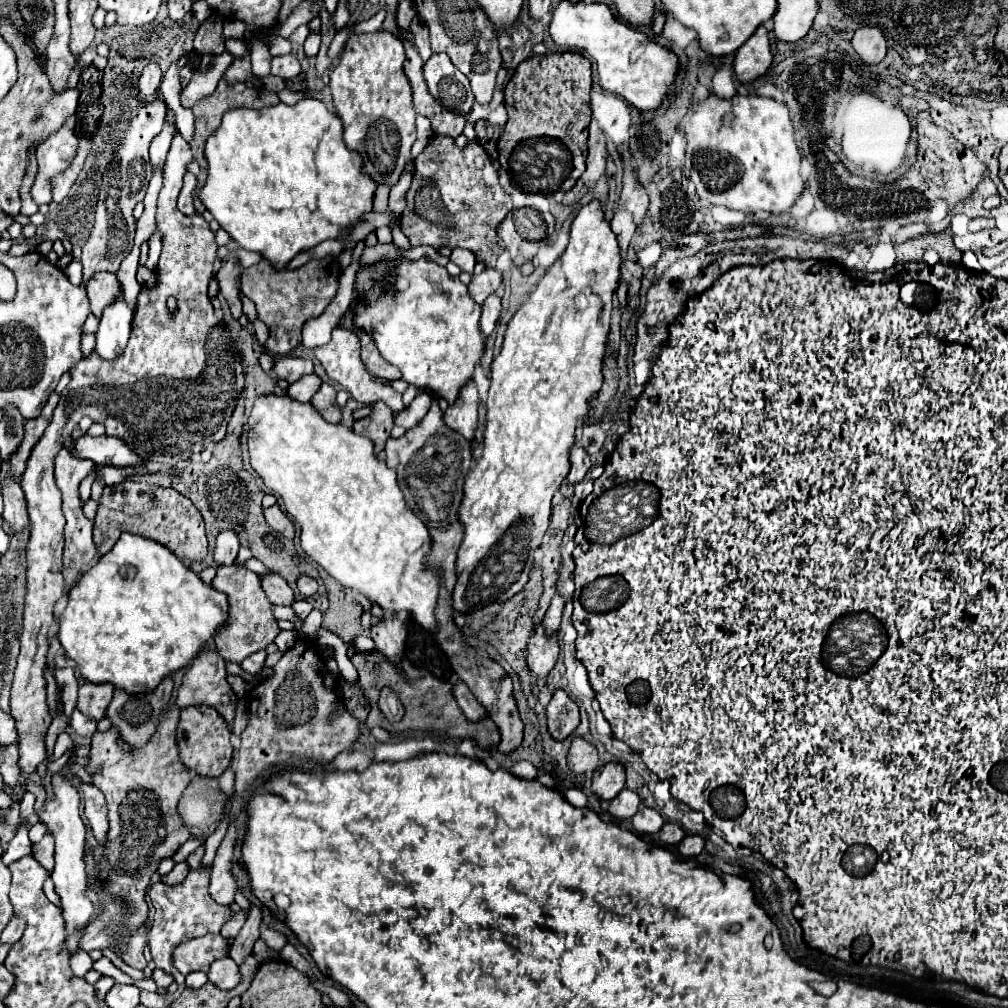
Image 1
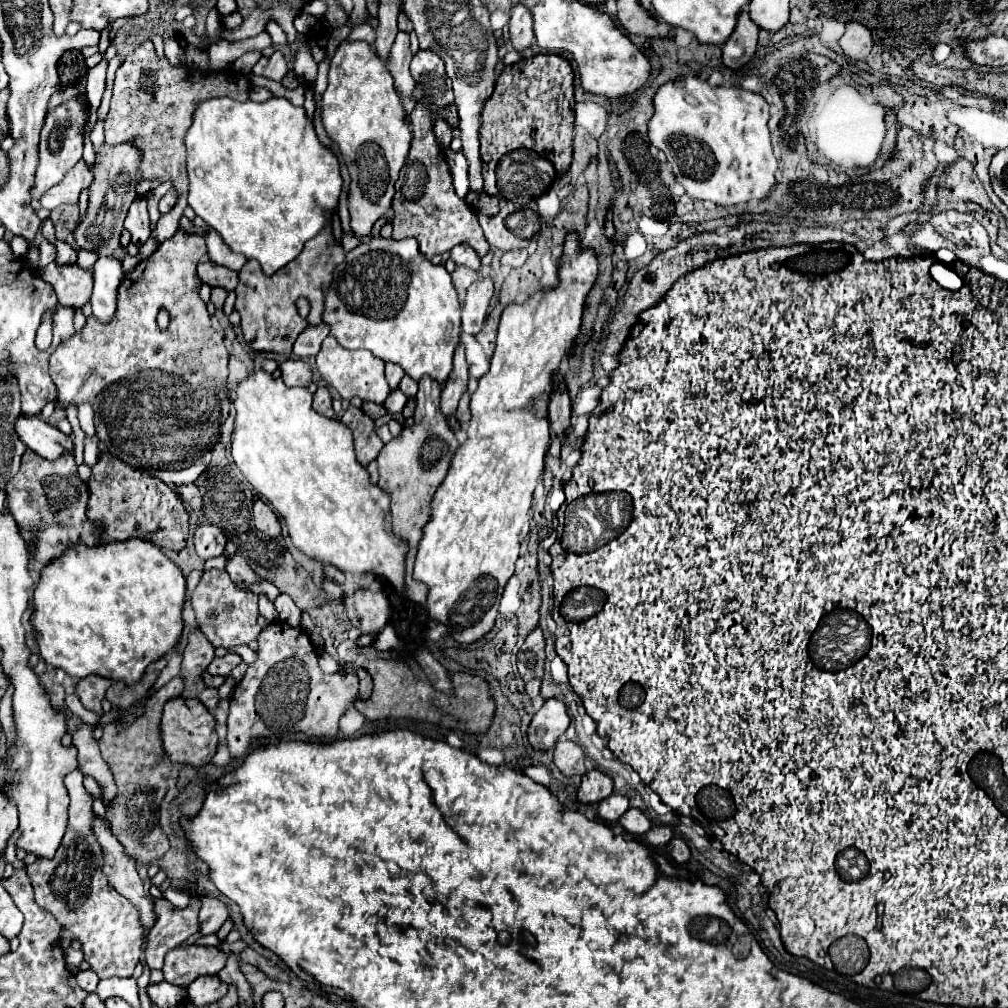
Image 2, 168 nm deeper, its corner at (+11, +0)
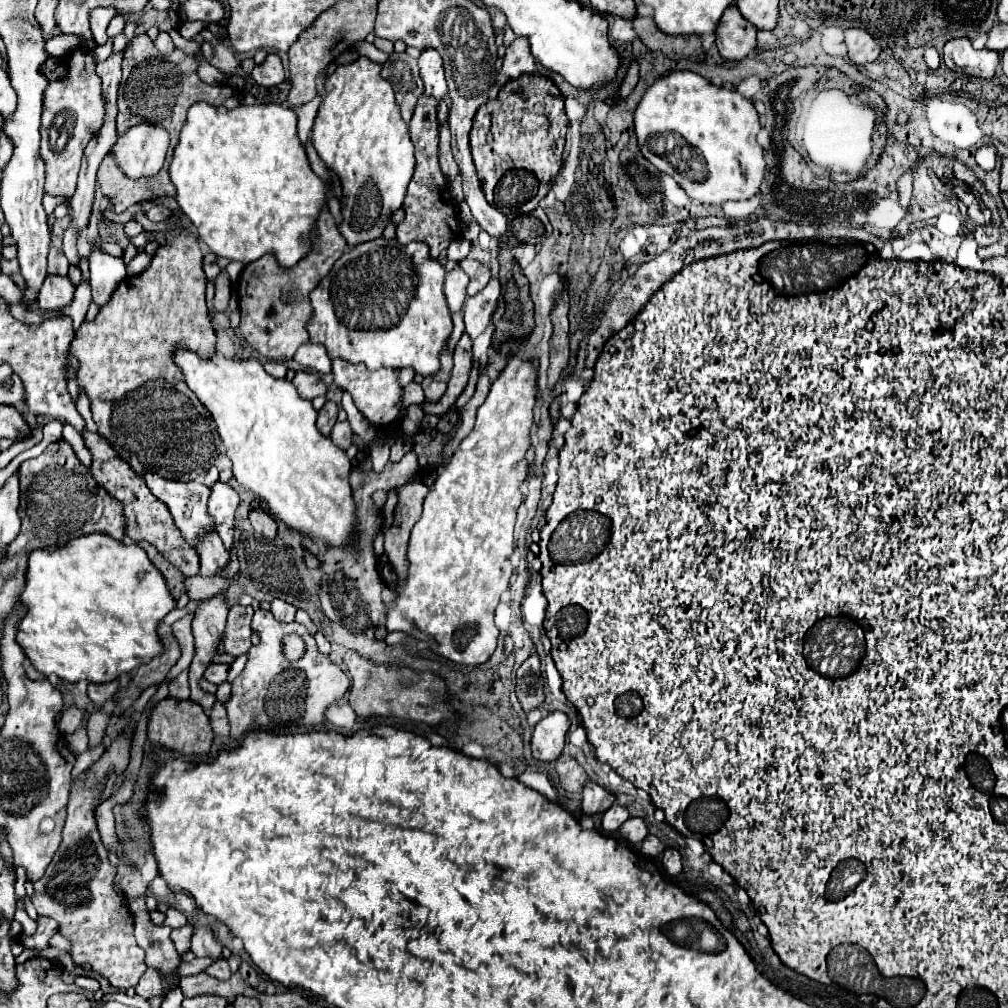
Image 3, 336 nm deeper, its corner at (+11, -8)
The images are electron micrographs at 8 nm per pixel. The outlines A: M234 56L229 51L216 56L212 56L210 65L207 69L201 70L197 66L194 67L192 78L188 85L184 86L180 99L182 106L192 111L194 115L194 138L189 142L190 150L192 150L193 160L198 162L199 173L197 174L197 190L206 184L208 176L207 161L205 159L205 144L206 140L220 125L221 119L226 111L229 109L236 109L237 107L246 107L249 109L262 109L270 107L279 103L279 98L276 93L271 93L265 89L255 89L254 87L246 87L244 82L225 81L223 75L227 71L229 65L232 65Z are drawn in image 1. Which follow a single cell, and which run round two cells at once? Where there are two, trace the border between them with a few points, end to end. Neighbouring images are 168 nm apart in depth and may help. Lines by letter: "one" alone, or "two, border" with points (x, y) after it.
A: two, border (222, 78), (215, 86), (215, 89), (210, 94), (200, 98), (191, 107), (191, 110)

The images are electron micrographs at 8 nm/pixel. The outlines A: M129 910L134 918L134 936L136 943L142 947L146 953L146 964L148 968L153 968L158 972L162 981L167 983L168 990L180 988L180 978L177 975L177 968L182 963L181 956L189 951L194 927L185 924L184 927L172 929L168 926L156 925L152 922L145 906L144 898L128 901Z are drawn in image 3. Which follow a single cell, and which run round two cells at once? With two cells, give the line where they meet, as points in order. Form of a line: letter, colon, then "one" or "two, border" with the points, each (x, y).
A: two, border (172, 929), (169, 937), (175, 949), (181, 955)

